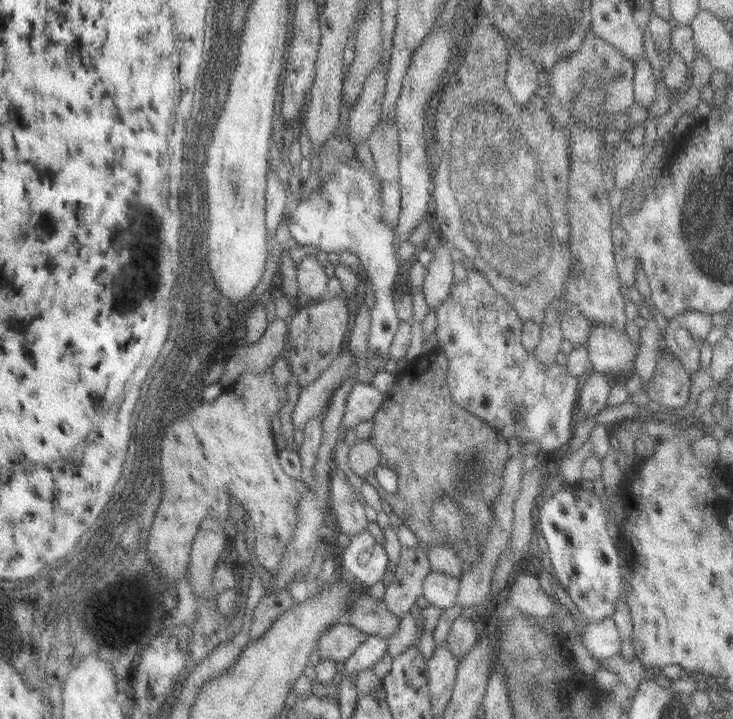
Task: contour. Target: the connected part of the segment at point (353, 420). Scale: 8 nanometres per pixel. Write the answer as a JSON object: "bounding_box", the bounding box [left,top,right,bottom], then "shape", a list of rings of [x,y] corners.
{"bounding_box":[342,383,384,429],"shape":[[[355,383],[347,393],[346,408],[342,415],[342,424],[353,429],[361,422],[367,422],[378,412],[384,395],[370,384]]]}

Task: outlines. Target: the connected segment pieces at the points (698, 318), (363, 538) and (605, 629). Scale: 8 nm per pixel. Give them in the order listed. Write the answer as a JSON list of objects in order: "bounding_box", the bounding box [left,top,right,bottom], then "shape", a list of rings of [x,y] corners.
[{"bounding_box":[662,311,712,375],"shape":[[[685,311],[675,314],[663,329],[662,338],[670,356],[681,363],[688,375],[699,368],[699,350],[712,328],[710,314]]]},{"bounding_box":[339,530,388,588],"shape":[[[367,530],[348,537],[347,546],[339,548],[339,572],[343,578],[353,580],[359,588],[367,587],[382,580],[388,564],[381,544],[375,542]]]},{"bounding_box":[581,617,621,664],"shape":[[[611,617],[599,619],[598,621],[595,621],[595,623],[587,621],[581,640],[583,641],[583,646],[585,646],[584,649],[589,655],[591,655],[591,657],[593,657],[593,659],[604,659],[608,664],[613,664],[617,661],[621,640],[619,638],[619,633],[617,632],[617,627],[615,627]]]}]

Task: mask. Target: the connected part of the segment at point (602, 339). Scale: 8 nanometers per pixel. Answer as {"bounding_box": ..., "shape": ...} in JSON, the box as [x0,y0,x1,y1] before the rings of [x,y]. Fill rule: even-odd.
{"bounding_box":[585,325,638,381],"shape":[[[604,325],[591,327],[585,346],[592,372],[607,374],[613,381],[632,374],[638,343],[629,340],[624,332],[616,332]]]}

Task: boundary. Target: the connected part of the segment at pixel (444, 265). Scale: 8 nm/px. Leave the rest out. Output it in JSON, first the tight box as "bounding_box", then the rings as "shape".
{"bounding_box":[420,242,452,309],"shape":[[[444,242],[433,250],[433,259],[427,266],[426,274],[420,289],[429,309],[438,308],[448,296],[452,286],[452,267],[450,249]]]}

